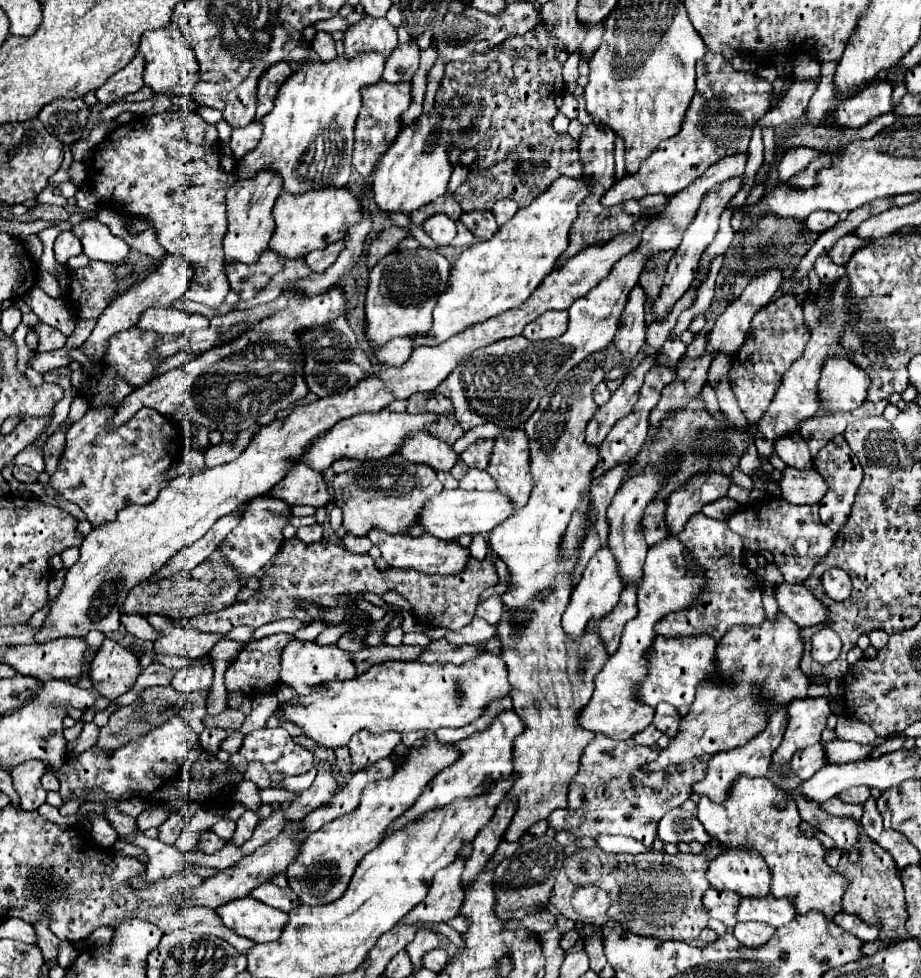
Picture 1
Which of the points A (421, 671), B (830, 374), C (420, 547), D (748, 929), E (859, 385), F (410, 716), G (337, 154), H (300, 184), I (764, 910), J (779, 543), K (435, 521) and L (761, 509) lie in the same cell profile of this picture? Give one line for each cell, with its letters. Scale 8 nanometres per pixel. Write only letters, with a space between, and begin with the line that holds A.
A F
B E
C
D
G H
I
J L
K

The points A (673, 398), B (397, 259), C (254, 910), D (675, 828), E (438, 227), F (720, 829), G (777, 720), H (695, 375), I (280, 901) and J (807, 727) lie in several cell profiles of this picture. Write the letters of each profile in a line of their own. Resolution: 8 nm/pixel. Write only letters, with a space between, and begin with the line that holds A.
A H
B
C
D
E
F
G
I
J

